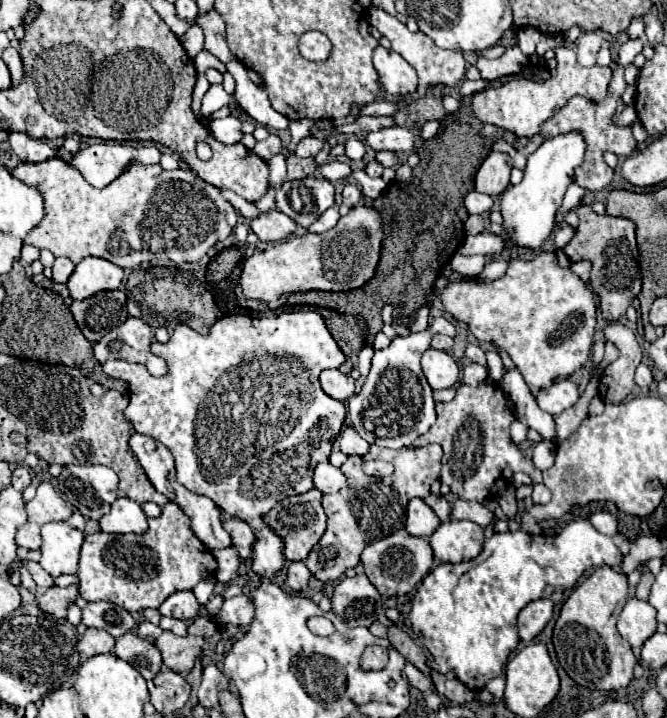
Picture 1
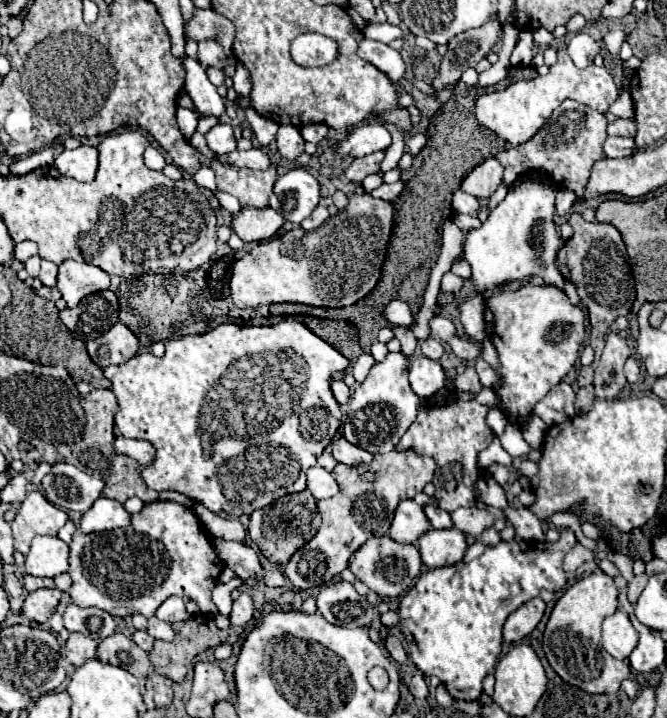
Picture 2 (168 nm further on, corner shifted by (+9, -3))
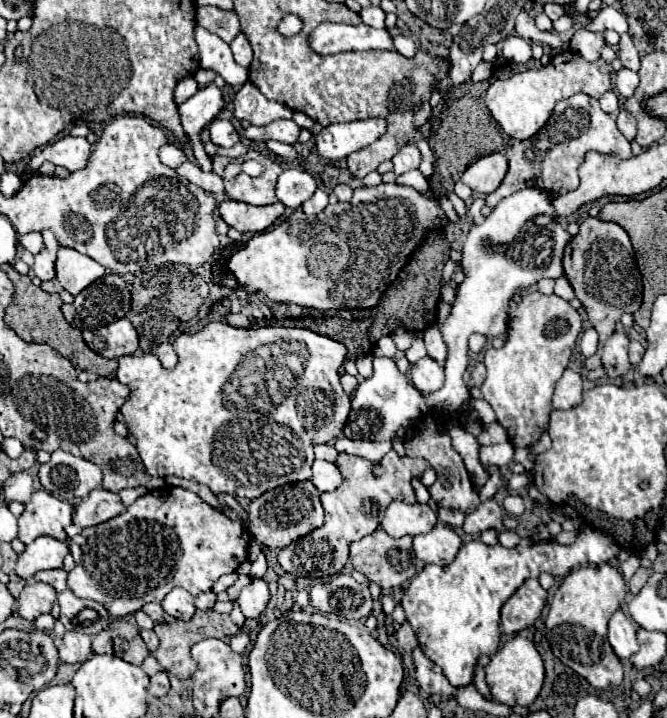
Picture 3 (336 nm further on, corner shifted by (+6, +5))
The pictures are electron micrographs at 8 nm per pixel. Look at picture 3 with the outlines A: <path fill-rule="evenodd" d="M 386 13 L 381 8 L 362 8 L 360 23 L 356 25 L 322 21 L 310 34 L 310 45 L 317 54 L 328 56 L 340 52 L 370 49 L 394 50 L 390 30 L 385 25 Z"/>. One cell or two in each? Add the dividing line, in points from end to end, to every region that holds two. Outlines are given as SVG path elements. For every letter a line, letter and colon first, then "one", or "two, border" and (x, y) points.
A: two, border (360, 21), (373, 27), (385, 29)

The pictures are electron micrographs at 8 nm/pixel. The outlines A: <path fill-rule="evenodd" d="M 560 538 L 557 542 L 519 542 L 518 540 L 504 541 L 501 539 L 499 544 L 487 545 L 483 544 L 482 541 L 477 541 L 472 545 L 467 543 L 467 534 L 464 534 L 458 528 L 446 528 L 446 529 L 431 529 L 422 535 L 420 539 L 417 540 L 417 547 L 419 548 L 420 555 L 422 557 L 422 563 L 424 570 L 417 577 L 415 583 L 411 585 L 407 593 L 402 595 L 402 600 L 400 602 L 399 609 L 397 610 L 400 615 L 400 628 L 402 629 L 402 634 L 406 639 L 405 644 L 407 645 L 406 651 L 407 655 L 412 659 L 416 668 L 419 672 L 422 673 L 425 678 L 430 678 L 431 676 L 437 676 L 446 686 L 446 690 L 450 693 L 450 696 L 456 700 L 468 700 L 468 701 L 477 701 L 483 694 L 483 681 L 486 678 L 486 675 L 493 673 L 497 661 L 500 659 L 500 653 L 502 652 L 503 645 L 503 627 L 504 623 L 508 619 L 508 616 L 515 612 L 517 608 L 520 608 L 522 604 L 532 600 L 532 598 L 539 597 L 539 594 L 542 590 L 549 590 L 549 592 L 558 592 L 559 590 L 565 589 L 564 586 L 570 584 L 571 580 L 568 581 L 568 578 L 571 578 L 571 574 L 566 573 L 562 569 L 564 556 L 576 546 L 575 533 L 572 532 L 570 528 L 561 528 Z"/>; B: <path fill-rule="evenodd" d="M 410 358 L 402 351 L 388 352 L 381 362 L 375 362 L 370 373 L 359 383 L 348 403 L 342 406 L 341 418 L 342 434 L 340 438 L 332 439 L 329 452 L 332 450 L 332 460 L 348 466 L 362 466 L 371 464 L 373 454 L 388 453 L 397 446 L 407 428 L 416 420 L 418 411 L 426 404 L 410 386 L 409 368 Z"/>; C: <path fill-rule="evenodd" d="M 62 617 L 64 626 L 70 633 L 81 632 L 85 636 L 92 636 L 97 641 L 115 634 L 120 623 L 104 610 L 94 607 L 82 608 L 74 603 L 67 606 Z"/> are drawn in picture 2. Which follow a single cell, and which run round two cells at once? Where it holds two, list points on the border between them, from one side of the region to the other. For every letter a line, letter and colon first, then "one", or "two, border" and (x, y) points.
A: two, border (469, 546), (460, 561), (452, 565), (424, 569)
B: two, border (343, 437), (351, 443), (364, 448), (372, 455)
C: one

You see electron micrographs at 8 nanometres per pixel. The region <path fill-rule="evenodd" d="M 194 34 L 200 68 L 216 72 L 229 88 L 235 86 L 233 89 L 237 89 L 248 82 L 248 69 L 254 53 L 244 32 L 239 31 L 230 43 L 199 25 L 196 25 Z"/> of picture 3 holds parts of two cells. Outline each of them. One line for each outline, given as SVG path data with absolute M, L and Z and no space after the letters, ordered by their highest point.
M196 25L194 34L200 68L216 72L229 88L235 86L233 89L237 89L248 82L249 71L235 62L229 43L199 25Z
M239 31L234 40L229 43L229 46L231 47L231 53L233 53L235 62L249 69L249 65L254 58L254 53L247 35Z

